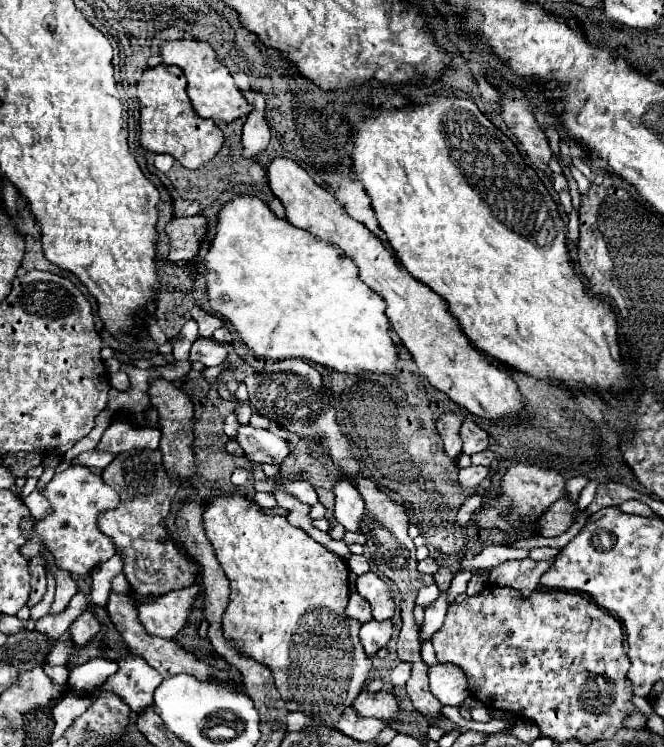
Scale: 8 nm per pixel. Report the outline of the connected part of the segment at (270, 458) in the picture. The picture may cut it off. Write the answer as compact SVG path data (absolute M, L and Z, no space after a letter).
M241 426L237 434L237 442L247 454L249 460L261 464L277 464L283 466L283 460L291 454L287 442L273 432L267 430L255 430L251 426Z

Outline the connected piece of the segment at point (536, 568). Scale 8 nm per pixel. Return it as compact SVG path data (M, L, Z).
M531 558L511 560L511 562L503 562L501 566L493 568L489 574L489 580L493 586L515 588L523 594L523 598L529 598L531 592L539 586L539 578L543 570L549 566L551 566L551 560L549 562L547 560L535 562Z

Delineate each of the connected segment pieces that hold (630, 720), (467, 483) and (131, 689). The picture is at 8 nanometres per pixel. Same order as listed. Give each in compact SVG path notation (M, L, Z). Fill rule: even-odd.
M635 710L631 716L625 718L623 726L631 726L631 728L643 728L647 724L647 716L641 710Z
M471 464L463 470L459 470L459 484L463 488L475 488L485 480L487 474L489 474L489 466L473 466Z
M131 654L119 660L119 672L107 678L107 682L99 690L103 692L111 690L129 706L131 712L141 714L147 708L155 706L153 694L155 694L155 688L161 684L161 680L163 676L157 670L147 666L143 658L137 658Z

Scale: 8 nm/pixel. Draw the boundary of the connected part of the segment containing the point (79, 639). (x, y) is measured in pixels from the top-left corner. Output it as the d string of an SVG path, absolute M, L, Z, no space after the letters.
M85 612L81 618L77 618L77 622L73 622L73 626L69 630L71 630L73 642L77 646L85 646L99 634L101 626L99 626L97 618L93 616L93 612Z

